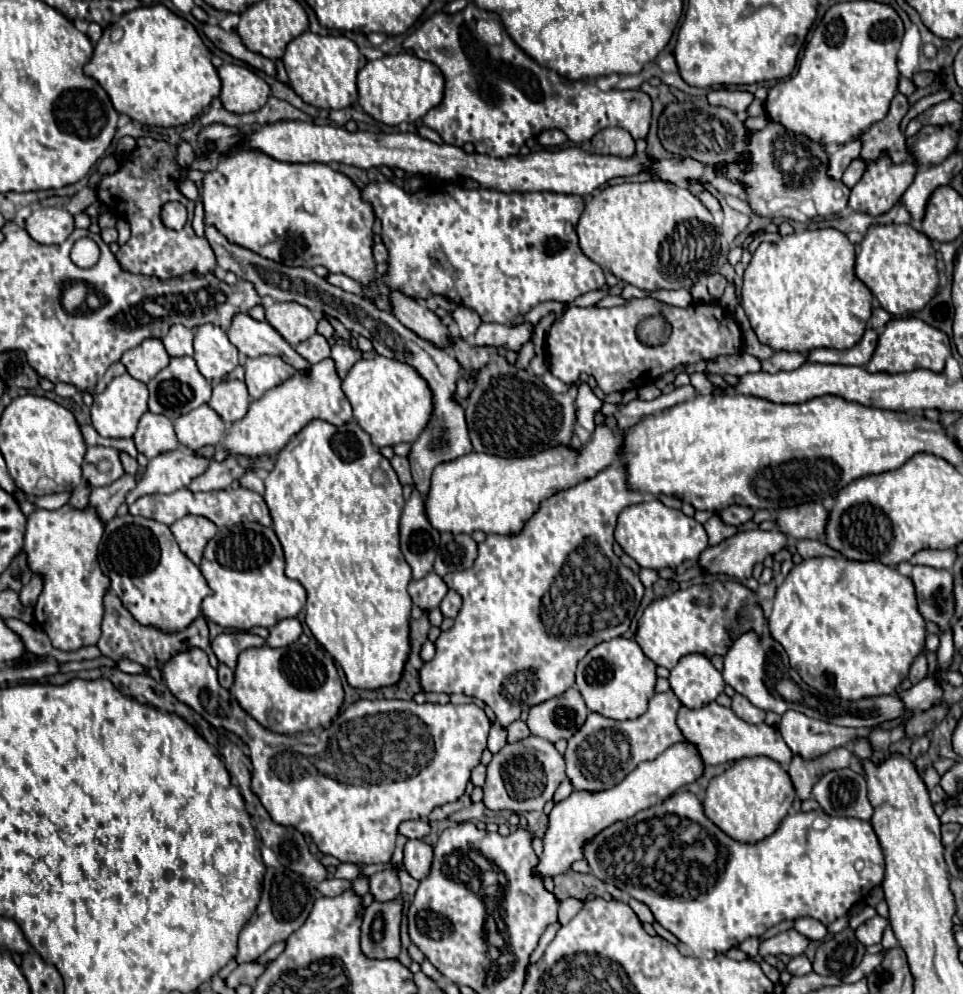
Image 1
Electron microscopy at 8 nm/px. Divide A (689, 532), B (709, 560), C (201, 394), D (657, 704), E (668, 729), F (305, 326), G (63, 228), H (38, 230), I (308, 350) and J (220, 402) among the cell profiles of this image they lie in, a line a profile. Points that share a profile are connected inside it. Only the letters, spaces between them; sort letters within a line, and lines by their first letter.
A
B
C
D E
F
G H
I
J

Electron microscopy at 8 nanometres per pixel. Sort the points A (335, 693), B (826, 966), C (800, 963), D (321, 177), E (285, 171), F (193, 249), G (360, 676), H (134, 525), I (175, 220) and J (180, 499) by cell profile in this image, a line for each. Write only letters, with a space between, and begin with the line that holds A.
A
B
C
D E
F
G
H
I
J

